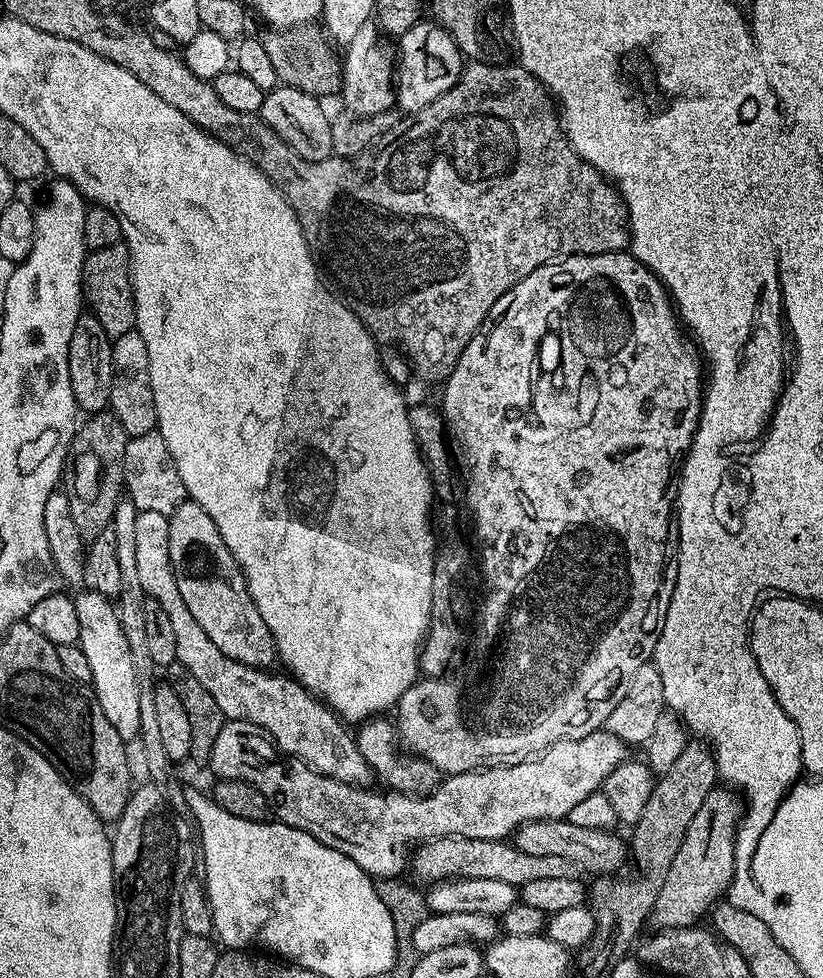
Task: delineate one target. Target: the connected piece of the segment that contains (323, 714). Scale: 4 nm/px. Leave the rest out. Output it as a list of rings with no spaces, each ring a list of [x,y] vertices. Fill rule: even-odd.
[[[138,512],[135,523],[135,563],[145,597],[156,600],[170,618],[178,663],[186,666],[188,675],[198,678],[198,682],[202,682],[202,686],[214,694],[214,702],[218,702],[228,720],[249,720],[275,740],[285,757],[301,760],[323,776],[357,786],[373,783],[373,770],[366,758],[362,758],[362,750],[358,750],[353,733],[344,729],[345,721],[323,700],[313,696],[295,678],[271,676],[271,671],[251,668],[234,658],[226,658],[226,654],[222,654],[222,650],[210,642],[206,630],[194,622],[170,566],[168,517],[153,512]]]

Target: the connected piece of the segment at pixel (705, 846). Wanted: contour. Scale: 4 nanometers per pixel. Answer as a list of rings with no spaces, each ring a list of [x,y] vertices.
[[[717,786],[710,794],[706,794],[706,802],[702,802],[698,814],[694,814],[694,822],[690,822],[690,830],[686,830],[686,838],[682,838],[682,846],[674,862],[670,864],[670,870],[664,876],[662,890],[658,890],[658,898],[654,902],[650,917],[651,923],[653,925],[656,923],[657,929],[691,928],[699,925],[703,921],[700,919],[703,916],[705,919],[717,901],[731,888],[736,873],[736,832],[740,828],[741,819],[742,800],[735,791]]]

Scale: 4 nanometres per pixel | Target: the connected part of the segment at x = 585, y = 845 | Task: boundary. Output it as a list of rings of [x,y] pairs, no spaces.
[[[531,820],[516,829],[514,843],[522,854],[538,854],[550,858],[566,858],[577,869],[593,872],[596,878],[608,878],[623,866],[624,860],[629,859],[630,852],[626,847],[626,840],[616,836],[615,831],[590,830],[583,826],[574,826],[569,820]]]

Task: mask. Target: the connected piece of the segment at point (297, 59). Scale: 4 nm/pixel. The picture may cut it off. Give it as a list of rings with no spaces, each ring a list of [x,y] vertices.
[[[305,26],[303,28],[286,28],[268,30],[262,36],[266,46],[266,55],[274,65],[277,81],[290,88],[301,88],[311,96],[325,98],[331,92],[341,91],[341,57],[332,53],[333,45],[323,27]]]

